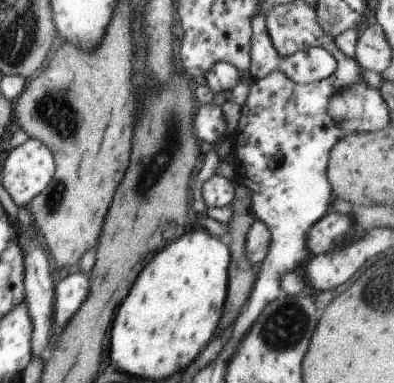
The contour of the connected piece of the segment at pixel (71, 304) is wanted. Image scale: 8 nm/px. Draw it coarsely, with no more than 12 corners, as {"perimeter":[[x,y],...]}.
{"perimeter":[[71,273],[55,286],[56,332],[89,297],[90,278]]}

